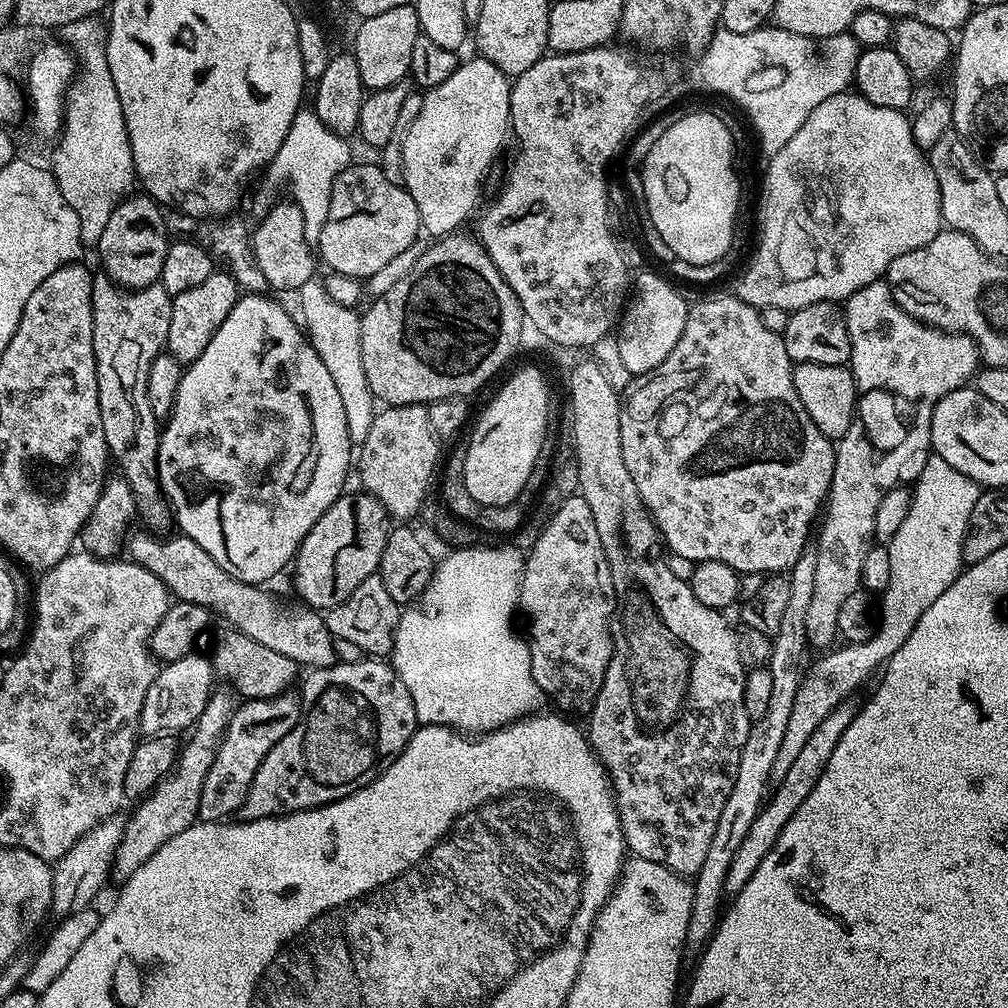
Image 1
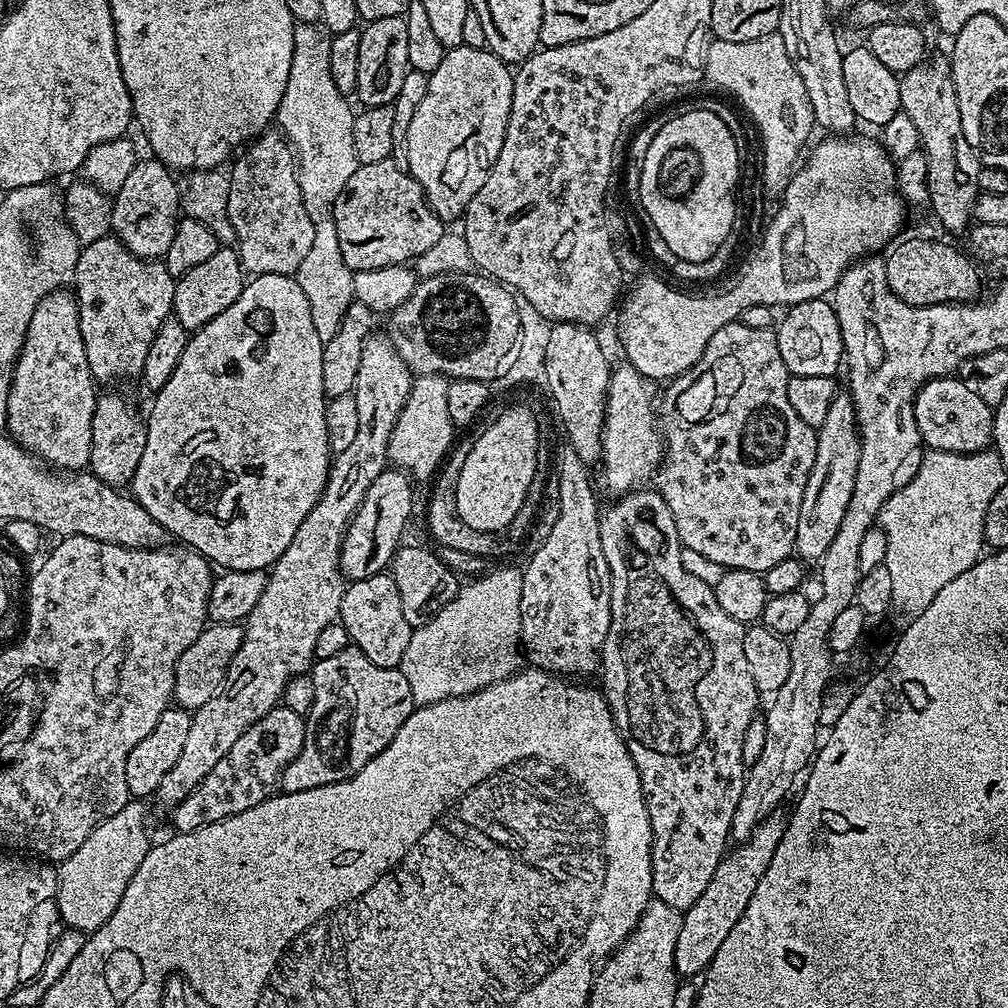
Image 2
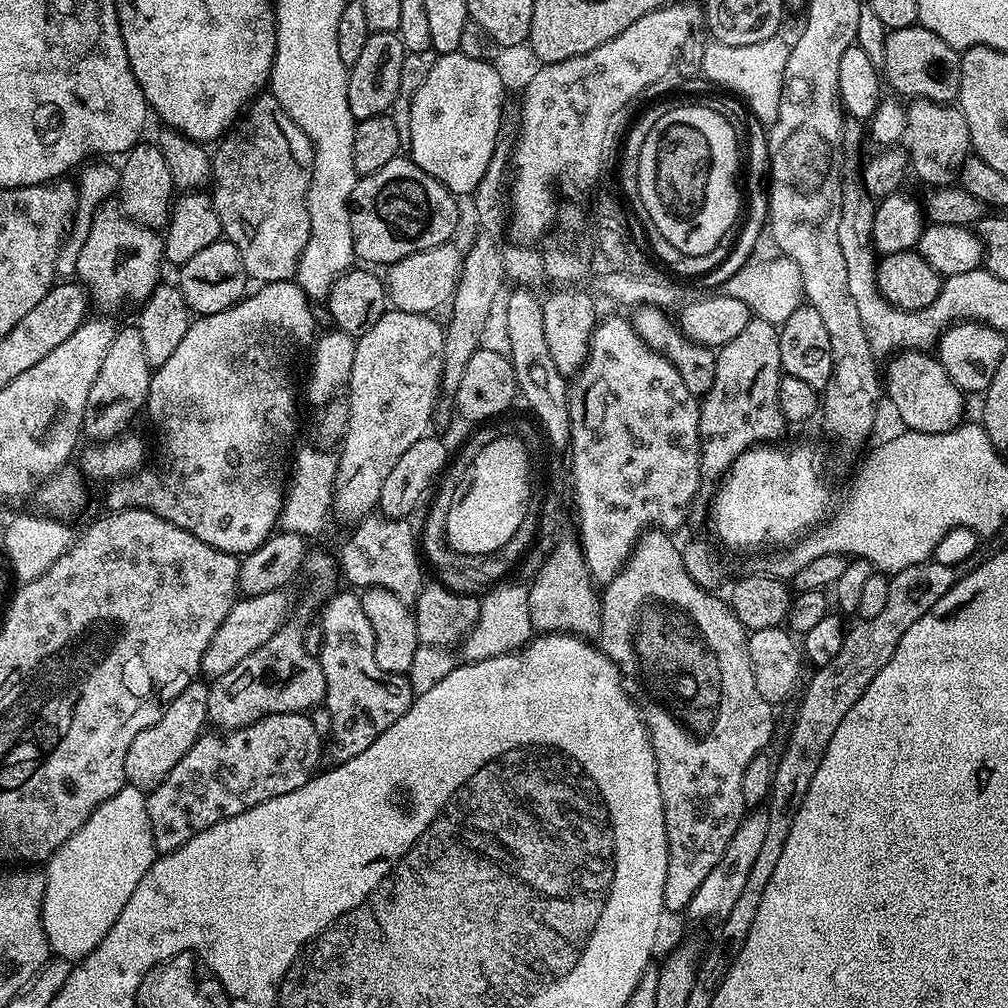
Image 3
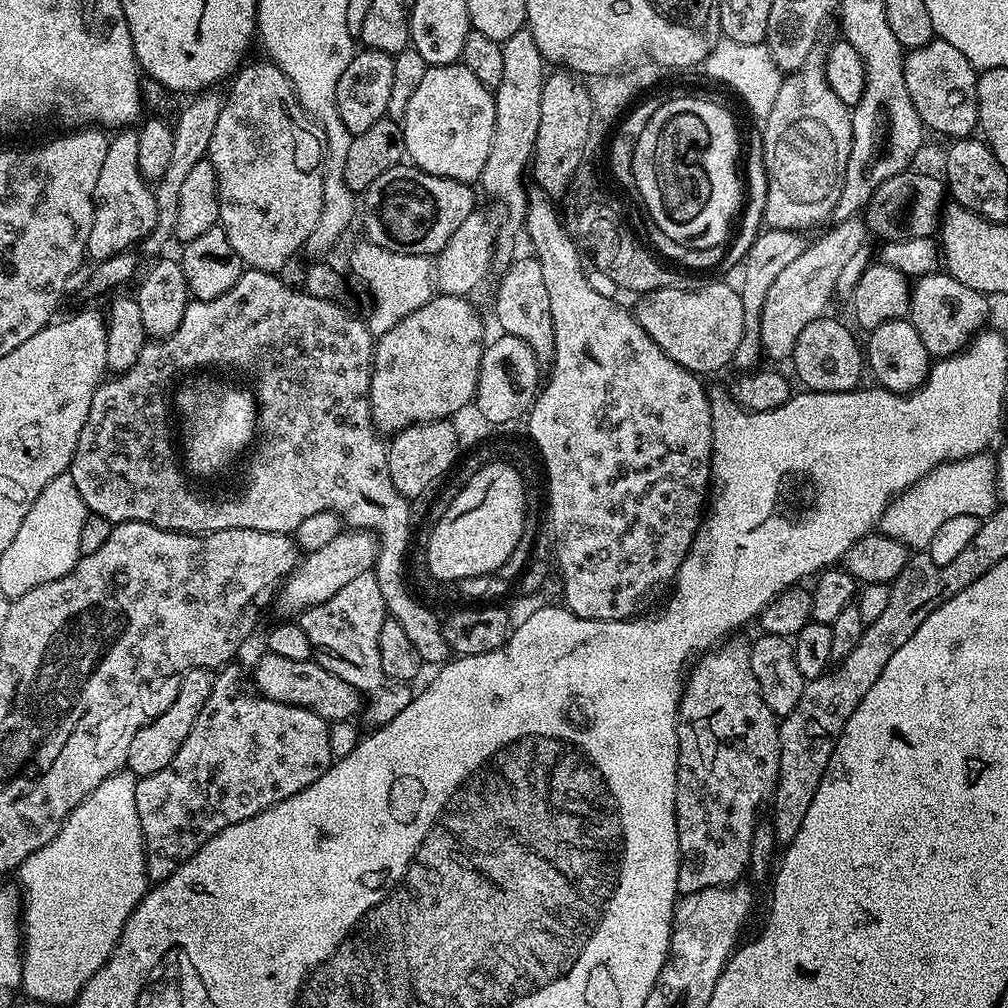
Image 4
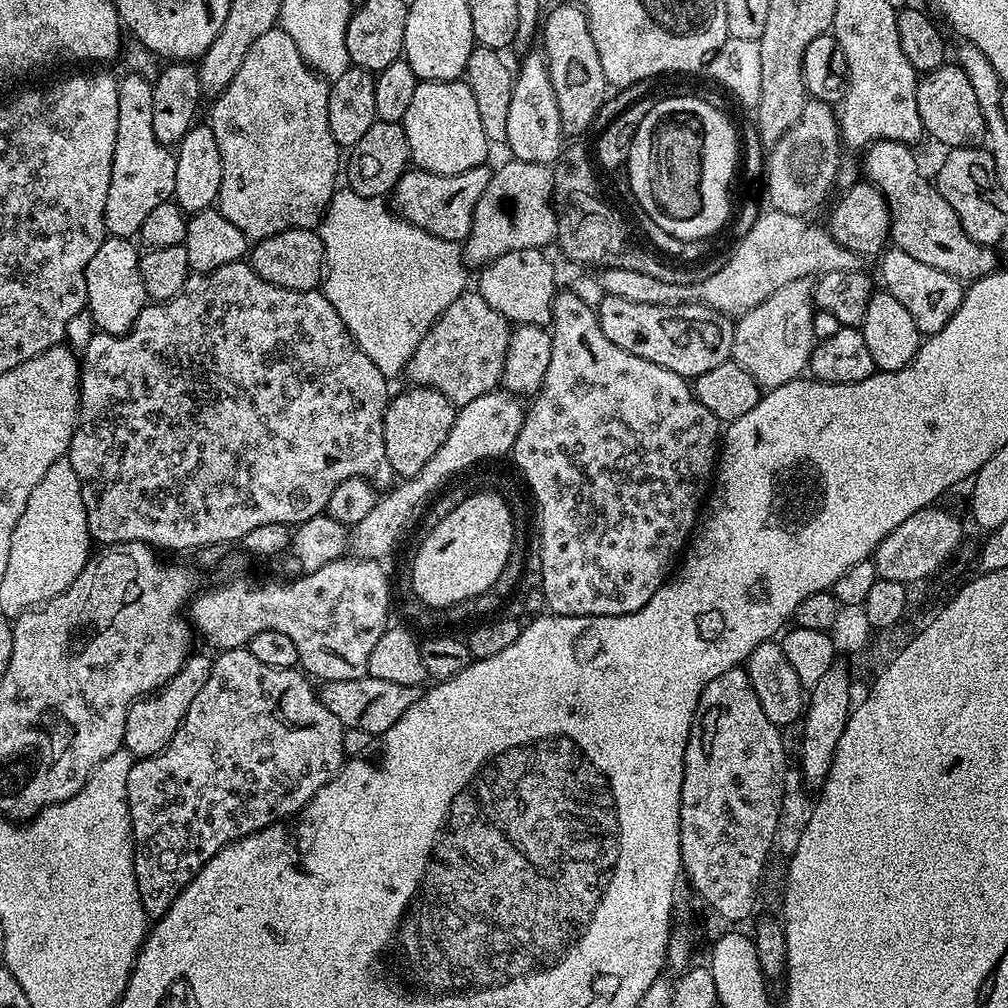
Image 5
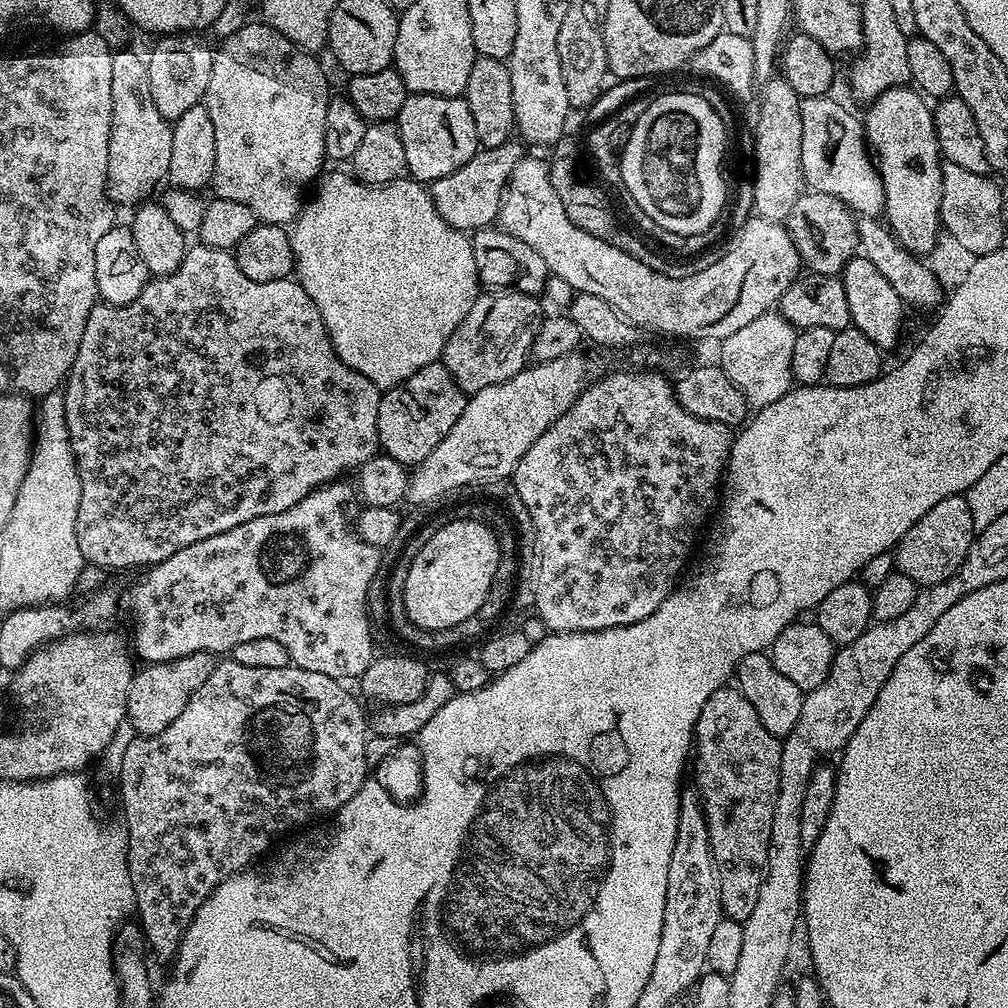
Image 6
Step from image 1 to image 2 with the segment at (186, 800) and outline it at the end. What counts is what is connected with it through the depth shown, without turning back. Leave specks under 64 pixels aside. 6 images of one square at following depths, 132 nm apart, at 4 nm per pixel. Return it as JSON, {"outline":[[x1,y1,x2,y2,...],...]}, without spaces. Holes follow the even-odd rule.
{"outline":[[373,334,369,336,366,343,362,346,362,363,358,365,358,378,354,389,354,401,356,400,356,429,352,432,352,441,341,450,335,453,328,470,328,481,310,514,302,518,302,526,298,526,298,531,290,541,290,546,278,558,268,572,266,590,262,590,262,596,258,598,258,604,254,610,250,610,247,620,243,621,244,641,238,646,234,658,228,667,226,678,222,686,200,708,192,712,190,731,186,737,182,754,178,762,168,773,166,778,162,778,162,786,158,786,155,794,157,801,161,800,168,810,176,807,186,798,189,792,195,790,230,754,230,746,254,726,266,714,270,714,272,708,281,703,286,686,296,676,303,676,311,673,312,665,316,660,314,654,314,642,318,642,318,633,326,626,337,623,340,618,340,607,344,597,346,581,340,573,340,547,344,541,344,535,348,529,348,523,354,518,360,503,366,498,366,490,370,490,370,482,378,478,386,470,388,459,388,443,390,434,394,430,394,422,398,422,398,414,402,414,402,406,412,389,414,374,406,366,406,362,398,354,398,350,392,345,391,339,387,335]]}

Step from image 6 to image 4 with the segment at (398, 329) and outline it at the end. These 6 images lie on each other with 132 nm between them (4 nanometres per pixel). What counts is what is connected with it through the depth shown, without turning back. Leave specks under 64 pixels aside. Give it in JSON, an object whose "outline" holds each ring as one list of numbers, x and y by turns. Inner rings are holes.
{"outline":[[363,242,352,256,352,272,368,287,372,309,366,315,366,323,373,337,386,334,402,318,414,314,434,295,434,264,429,257,414,254,398,254,371,242]]}

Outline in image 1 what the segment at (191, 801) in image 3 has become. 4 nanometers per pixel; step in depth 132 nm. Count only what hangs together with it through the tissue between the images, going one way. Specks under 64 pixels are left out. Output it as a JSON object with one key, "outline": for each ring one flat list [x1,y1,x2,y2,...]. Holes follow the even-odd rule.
{"outline":[[285,690,279,696,265,700,245,699,237,707,230,718,228,729,220,739,220,749,216,755,214,766,206,774,206,782,202,786,199,819,204,822,224,822,235,817,240,807,246,802,250,782,254,782,254,774,258,774,258,766,262,766,262,758,294,730,302,711,302,700,299,695,291,696]]}

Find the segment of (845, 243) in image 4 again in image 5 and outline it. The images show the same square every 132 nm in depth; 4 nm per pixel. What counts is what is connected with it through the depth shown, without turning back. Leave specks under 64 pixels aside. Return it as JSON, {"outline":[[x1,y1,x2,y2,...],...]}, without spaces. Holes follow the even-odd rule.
{"outline":[[811,279,786,282,766,302,754,306,735,321,731,359,751,374,761,389,771,390,805,375,812,359,814,334,814,301]]}

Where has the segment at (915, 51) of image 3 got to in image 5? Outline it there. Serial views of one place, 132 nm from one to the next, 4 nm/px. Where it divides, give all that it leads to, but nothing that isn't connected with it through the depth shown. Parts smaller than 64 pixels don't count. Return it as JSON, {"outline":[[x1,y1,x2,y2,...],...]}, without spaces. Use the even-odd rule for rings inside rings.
{"outline":[[945,62,932,72,925,72,916,81,918,114,925,133,949,148,979,148,984,143,984,119,978,97,970,87,970,80,955,63]]}

